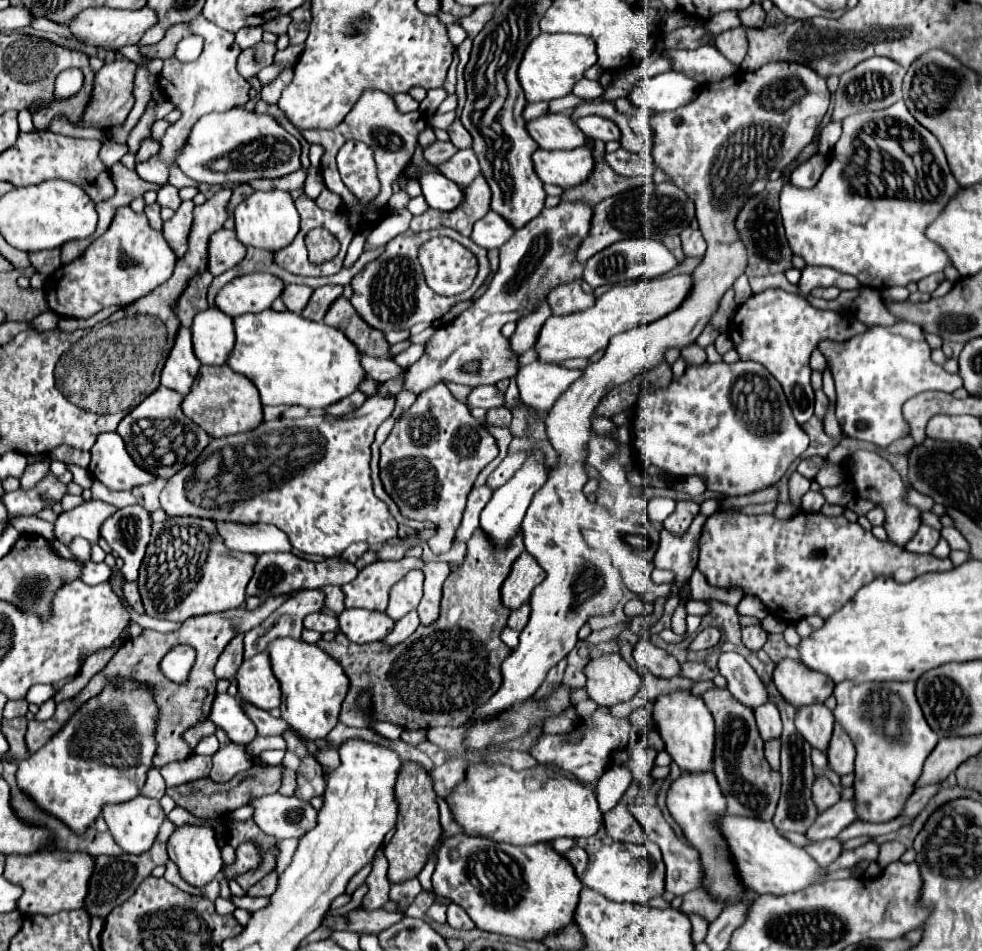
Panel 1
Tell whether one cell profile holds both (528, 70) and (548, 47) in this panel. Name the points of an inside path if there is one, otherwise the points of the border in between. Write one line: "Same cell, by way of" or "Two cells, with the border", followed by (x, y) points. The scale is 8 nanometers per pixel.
Same cell, by way of (541, 61)

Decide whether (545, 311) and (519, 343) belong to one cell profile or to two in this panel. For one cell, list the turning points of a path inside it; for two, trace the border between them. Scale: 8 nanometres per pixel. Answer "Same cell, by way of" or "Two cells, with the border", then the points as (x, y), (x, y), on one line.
Same cell, by way of (528, 325)

